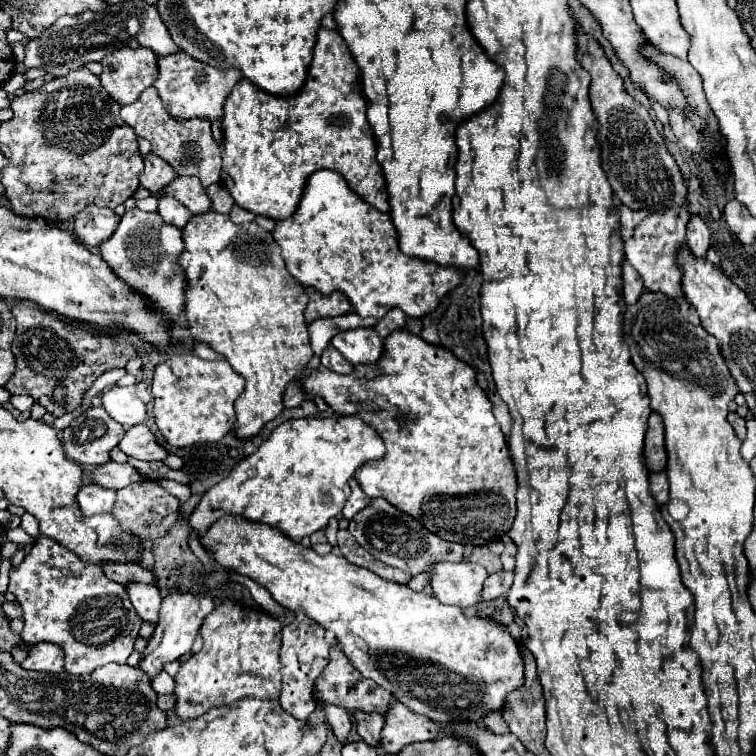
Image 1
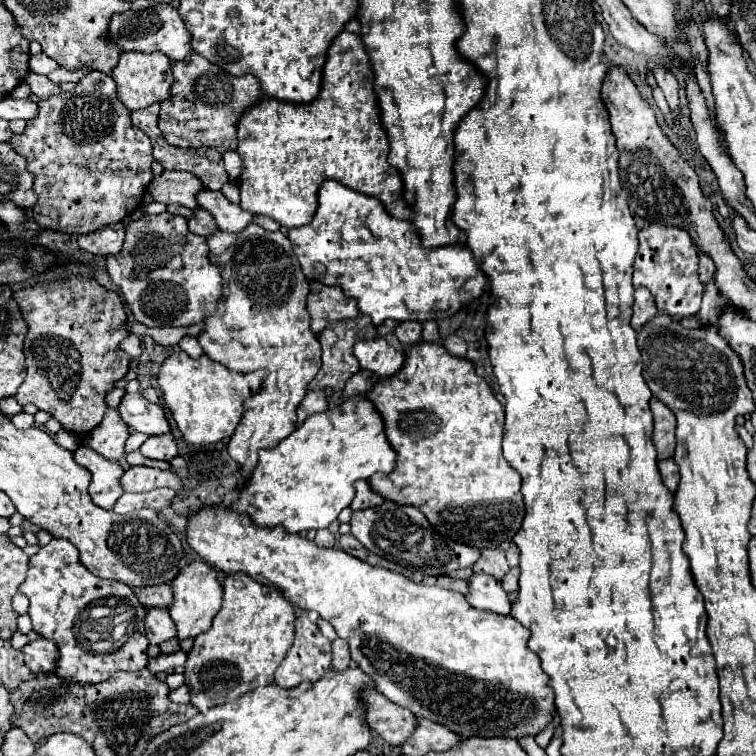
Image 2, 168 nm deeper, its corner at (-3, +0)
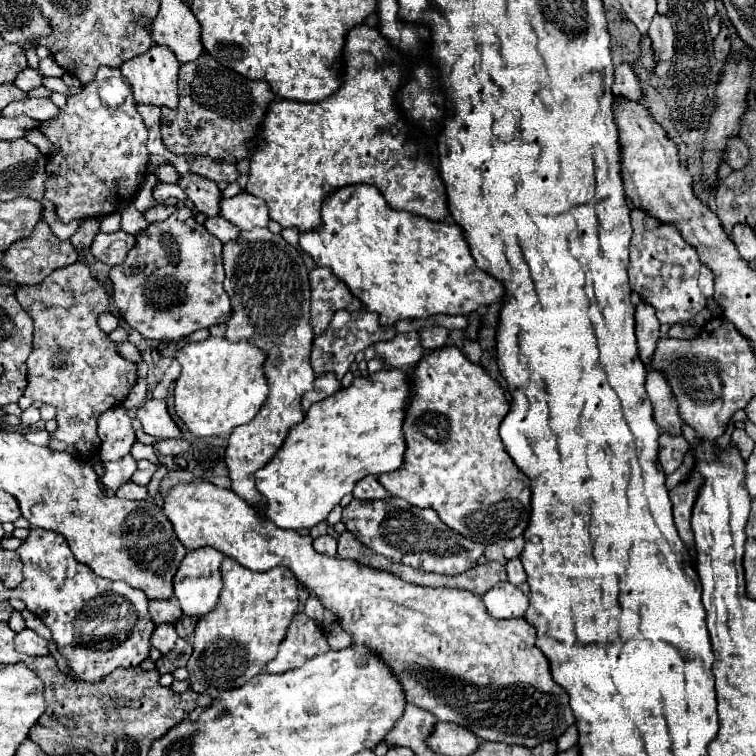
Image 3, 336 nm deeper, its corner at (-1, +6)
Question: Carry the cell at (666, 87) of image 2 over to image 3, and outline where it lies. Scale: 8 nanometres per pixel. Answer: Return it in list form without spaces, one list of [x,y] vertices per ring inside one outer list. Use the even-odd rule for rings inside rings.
[[[656,14],[650,24],[650,40],[658,50],[658,62],[670,60],[674,54],[674,28],[666,14]]]

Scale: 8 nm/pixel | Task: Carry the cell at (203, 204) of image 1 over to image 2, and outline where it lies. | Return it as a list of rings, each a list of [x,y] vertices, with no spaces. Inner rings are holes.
[[[202,188],[196,194],[198,204],[212,214],[216,226],[224,232],[240,232],[242,228],[246,228],[252,220],[252,214],[242,210],[238,204],[232,204],[224,198],[222,192],[214,192],[208,188]]]

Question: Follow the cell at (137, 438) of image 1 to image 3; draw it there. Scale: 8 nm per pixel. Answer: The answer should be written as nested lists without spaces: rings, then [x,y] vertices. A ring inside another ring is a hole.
[[[176,438],[176,440],[164,440],[164,442],[156,442],[154,448],[158,450],[158,454],[162,456],[182,456],[190,444],[184,438]]]

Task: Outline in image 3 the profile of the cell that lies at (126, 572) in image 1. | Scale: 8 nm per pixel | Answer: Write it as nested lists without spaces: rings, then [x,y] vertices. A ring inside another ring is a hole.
[[[172,598],[168,602],[150,602],[148,612],[150,612],[150,618],[156,626],[162,626],[162,624],[174,626],[182,616],[182,610],[180,610],[180,604],[176,598]]]

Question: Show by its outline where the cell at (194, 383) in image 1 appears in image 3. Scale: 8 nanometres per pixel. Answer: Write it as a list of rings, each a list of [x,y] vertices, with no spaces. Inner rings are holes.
[[[208,338],[204,342],[188,342],[176,352],[182,374],[176,380],[174,402],[176,414],[186,422],[194,436],[230,434],[232,428],[250,422],[268,396],[264,376],[266,352],[252,342],[228,342],[226,338]]]

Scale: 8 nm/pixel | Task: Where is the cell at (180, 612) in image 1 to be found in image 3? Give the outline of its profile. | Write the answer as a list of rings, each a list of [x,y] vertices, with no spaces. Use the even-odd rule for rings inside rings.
[[[198,548],[184,556],[184,560],[174,576],[174,594],[180,600],[182,612],[186,616],[200,618],[216,606],[216,600],[222,590],[222,574],[220,574],[222,560],[224,560],[224,554],[216,552],[214,548]]]

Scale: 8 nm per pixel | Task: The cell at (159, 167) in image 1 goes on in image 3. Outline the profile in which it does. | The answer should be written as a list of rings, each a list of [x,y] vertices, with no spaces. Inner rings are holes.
[[[184,174],[180,178],[178,186],[188,194],[188,198],[194,202],[198,212],[206,214],[208,218],[220,214],[222,192],[214,182],[202,178],[198,174]]]

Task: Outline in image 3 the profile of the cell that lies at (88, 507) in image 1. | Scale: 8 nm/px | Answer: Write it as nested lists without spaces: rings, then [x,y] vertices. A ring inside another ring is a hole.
[[[126,454],[124,458],[116,460],[116,462],[102,462],[104,464],[104,476],[102,476],[102,484],[106,486],[106,496],[114,496],[114,492],[130,480],[130,476],[136,470],[136,460]]]

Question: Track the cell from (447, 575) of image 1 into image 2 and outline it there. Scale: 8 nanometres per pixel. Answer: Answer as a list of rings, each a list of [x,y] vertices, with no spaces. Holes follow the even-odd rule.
[[[472,574],[468,580],[468,594],[466,600],[486,612],[496,612],[496,614],[508,614],[510,612],[510,600],[508,594],[502,590],[500,582],[490,576],[490,574]]]

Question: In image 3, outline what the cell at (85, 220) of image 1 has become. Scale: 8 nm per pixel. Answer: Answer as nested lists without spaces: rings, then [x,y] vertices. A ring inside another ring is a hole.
[[[114,232],[114,234],[98,234],[92,242],[92,254],[108,264],[110,268],[112,266],[118,266],[120,262],[124,262],[128,250],[136,244],[136,238],[126,234],[126,232]]]

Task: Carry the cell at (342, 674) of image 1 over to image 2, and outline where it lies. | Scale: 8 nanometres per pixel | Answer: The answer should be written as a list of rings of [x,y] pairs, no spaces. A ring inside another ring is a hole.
[[[374,688],[364,690],[362,700],[366,704],[364,714],[368,726],[376,730],[388,744],[404,744],[406,736],[410,736],[410,732],[414,730],[416,716],[410,710],[390,702]]]

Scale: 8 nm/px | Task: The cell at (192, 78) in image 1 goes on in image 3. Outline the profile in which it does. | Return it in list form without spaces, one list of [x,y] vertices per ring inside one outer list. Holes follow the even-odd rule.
[[[210,54],[180,66],[180,104],[176,110],[162,108],[162,140],[172,154],[200,154],[212,160],[236,164],[250,156],[250,144],[266,118],[266,110],[276,100],[264,80],[248,80],[234,70],[222,68]]]

